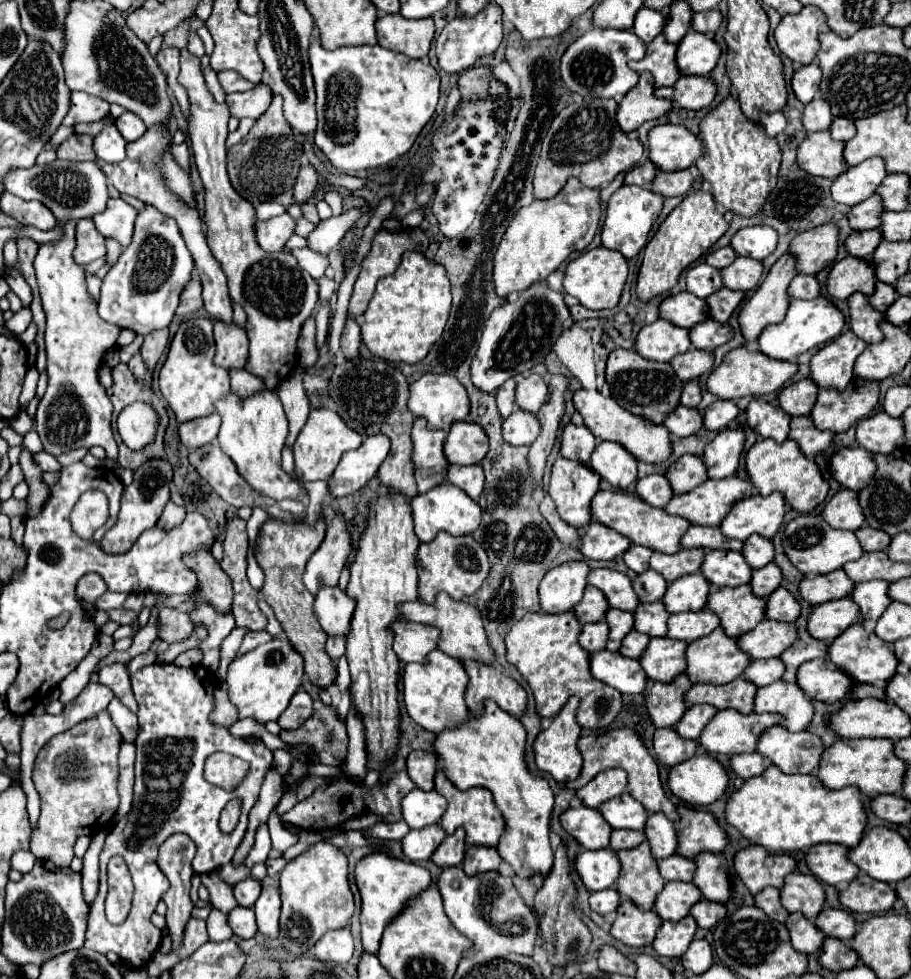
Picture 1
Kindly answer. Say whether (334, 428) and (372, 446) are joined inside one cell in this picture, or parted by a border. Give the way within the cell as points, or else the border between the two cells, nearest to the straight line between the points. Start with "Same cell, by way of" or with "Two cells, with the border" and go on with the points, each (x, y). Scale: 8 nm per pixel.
Two cells, with the border (327, 481), (336, 470), (343, 454), (357, 449), (362, 444), (364, 437)

